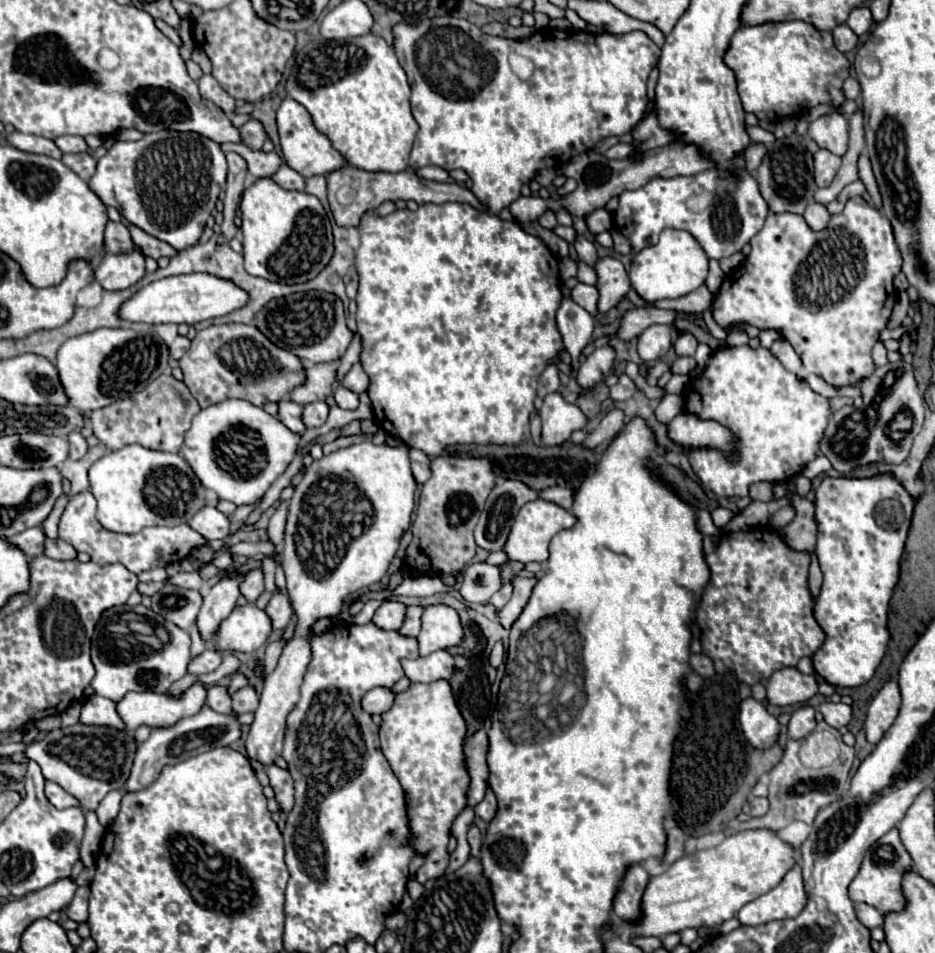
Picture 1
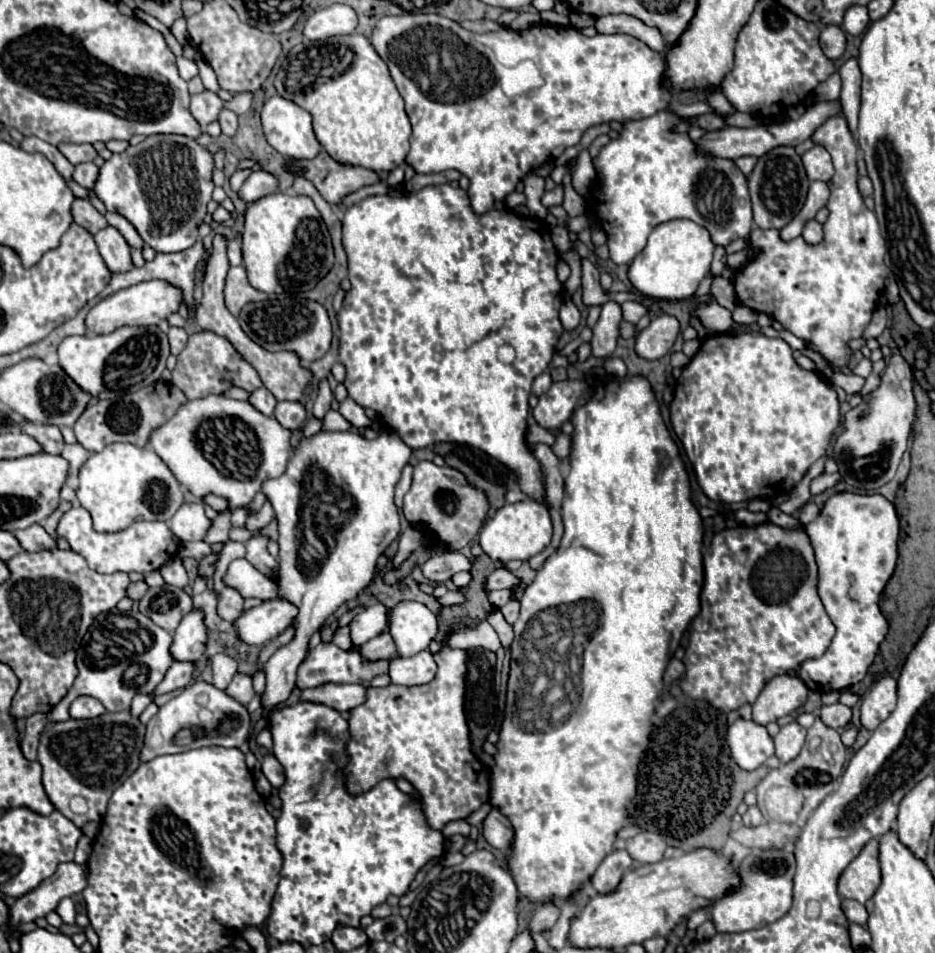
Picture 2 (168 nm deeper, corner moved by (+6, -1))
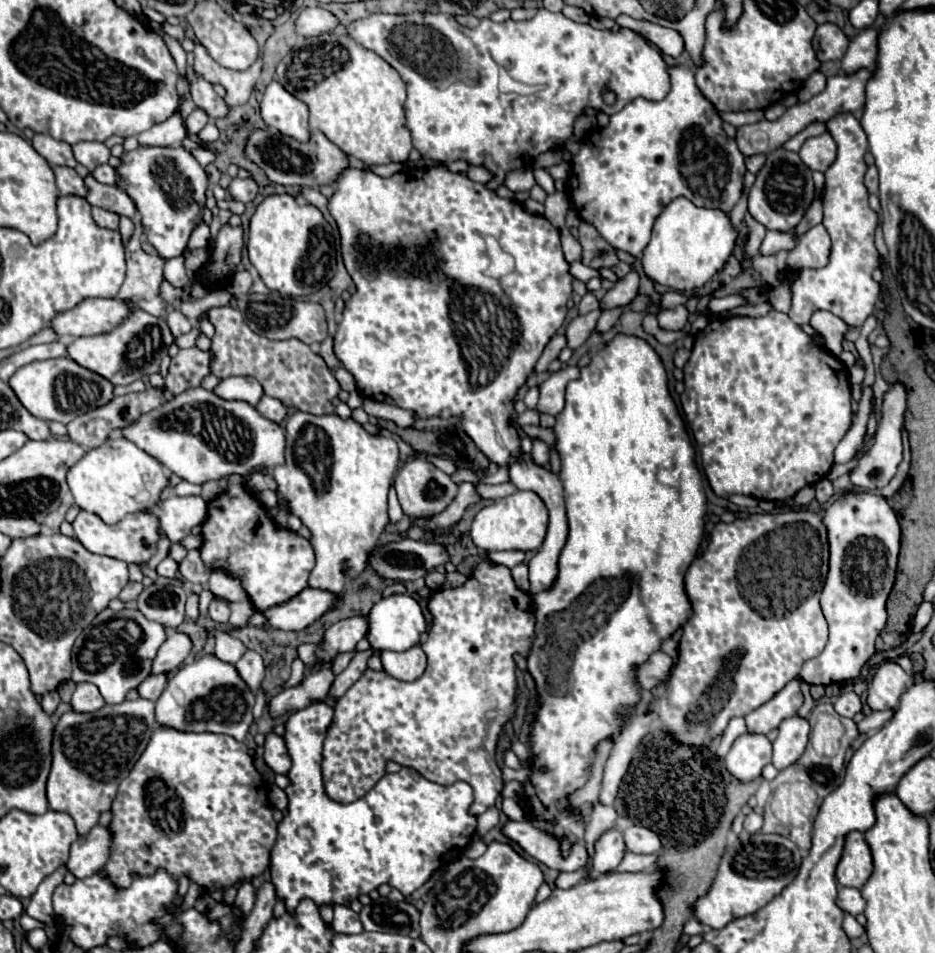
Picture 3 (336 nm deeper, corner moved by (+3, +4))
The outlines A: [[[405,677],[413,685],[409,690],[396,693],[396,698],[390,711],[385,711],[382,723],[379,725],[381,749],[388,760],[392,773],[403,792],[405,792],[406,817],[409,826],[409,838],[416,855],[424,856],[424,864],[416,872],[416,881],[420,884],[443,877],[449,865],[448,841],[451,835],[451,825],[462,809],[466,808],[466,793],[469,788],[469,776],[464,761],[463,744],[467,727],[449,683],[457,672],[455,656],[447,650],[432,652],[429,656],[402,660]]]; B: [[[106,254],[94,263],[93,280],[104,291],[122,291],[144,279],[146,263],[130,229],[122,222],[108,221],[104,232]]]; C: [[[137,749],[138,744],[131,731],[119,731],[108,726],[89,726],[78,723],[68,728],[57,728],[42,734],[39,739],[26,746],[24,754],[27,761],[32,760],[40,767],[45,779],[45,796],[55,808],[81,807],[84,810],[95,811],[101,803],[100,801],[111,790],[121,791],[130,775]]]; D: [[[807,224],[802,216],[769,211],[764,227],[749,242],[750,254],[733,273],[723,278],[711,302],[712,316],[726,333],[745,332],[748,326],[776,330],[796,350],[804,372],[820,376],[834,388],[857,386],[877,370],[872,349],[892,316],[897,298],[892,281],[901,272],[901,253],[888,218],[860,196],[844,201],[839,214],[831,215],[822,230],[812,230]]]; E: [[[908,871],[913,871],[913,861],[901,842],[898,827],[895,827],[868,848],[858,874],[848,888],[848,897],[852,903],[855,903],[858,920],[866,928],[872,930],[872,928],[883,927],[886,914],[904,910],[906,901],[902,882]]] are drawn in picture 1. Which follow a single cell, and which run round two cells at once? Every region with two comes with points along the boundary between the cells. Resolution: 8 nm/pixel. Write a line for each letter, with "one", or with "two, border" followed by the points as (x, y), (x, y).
A: two, border (448, 681), (443, 678), (429, 682), (413, 683)
B: two, border (106, 253), (127, 253), (131, 250), (138, 250), (141, 253)
C: two, border (45, 781), (54, 781), (63, 787), (81, 806)
D: one
E: two, border (855, 903), (868, 903), (884, 915)

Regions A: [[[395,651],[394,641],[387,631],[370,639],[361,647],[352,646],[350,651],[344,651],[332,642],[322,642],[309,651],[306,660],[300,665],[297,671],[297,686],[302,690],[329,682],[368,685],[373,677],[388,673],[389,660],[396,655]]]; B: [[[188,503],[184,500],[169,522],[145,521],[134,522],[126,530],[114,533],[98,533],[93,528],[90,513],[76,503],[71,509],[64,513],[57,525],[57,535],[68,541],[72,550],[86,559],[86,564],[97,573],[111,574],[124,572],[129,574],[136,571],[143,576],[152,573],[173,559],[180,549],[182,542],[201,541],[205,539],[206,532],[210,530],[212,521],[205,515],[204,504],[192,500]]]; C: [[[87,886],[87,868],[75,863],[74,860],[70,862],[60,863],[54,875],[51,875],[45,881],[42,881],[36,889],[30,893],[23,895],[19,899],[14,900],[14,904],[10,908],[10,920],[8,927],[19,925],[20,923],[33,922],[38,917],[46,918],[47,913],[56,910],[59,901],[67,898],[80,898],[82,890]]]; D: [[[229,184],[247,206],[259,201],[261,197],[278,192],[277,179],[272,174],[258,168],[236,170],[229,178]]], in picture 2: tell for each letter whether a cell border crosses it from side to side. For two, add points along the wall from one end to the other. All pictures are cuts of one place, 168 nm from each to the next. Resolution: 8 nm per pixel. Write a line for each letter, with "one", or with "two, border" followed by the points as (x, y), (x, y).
A: two, border (359, 647), (359, 654), (369, 662), (382, 659), (388, 660)
B: two, border (167, 522), (168, 528), (181, 542)
C: one
D: two, border (253, 169), (243, 181), (237, 192)

